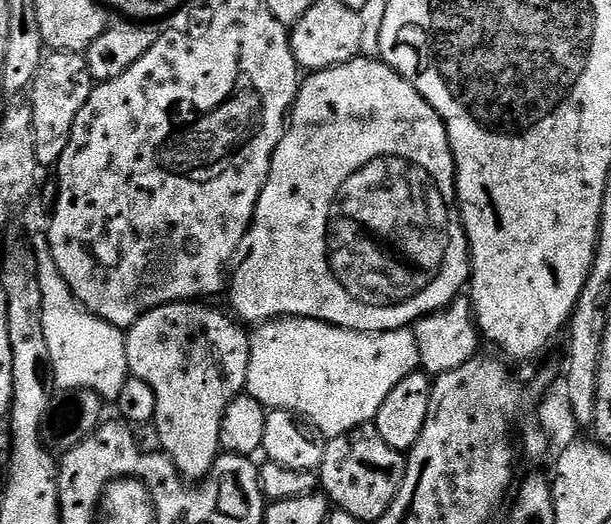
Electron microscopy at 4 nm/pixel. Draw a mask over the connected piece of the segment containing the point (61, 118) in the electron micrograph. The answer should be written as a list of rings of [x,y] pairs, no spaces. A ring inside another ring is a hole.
[[[51,51],[37,69],[29,88],[29,106],[33,117],[33,141],[40,168],[54,168],[61,153],[65,153],[65,145],[69,145],[69,137],[73,133],[73,121],[77,121],[77,113],[81,113],[85,101],[89,101],[92,86],[87,60],[78,51]]]

